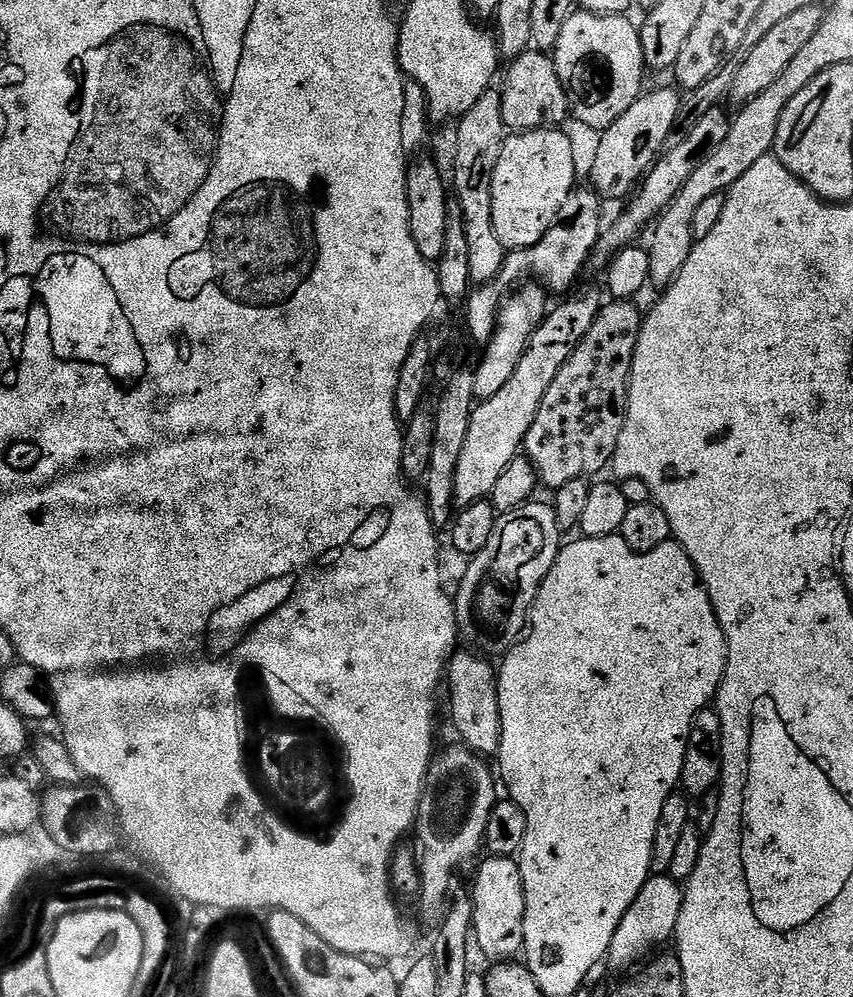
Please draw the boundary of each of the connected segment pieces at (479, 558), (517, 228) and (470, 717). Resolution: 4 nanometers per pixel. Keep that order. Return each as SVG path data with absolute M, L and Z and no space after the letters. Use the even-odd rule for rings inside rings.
M536 503L523 504L521 508L505 512L497 519L494 534L490 534L490 542L486 542L486 550L482 550L467 561L468 569L460 580L460 589L454 592L459 639L463 643L465 640L468 643L465 645L469 649L488 658L503 657L510 649L515 648L521 637L525 635L540 583L554 566L556 555L562 547L562 533L560 523L556 521L555 507L551 503Z
M559 127L535 128L533 132L516 132L505 139L502 154L492 179L494 198L494 234L506 250L532 248L552 229L568 195L577 187L576 152L572 140Z
M472 650L457 651L446 665L446 692L452 707L452 724L461 736L463 747L469 748L481 758L492 758L499 753L502 738L502 722L498 706L497 669L492 668L483 655Z

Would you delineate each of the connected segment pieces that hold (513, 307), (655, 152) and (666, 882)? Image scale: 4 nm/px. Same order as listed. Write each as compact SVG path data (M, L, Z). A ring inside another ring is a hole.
M528 282L517 287L503 301L494 334L488 339L483 349L485 352L480 365L475 365L474 368L474 394L477 401L494 398L494 394L498 394L502 386L506 386L506 381L514 374L514 369L518 367L522 354L526 354L526 346L534 330L538 330L538 326L550 311L548 299L550 299L549 293L539 283Z
M672 88L645 91L634 102L634 106L630 106L630 110L626 110L626 114L614 122L614 126L599 133L590 168L590 184L593 191L605 201L623 201L643 180L644 173L656 163L657 156L665 151L670 140L670 126L674 126L674 117L678 114L682 99L681 93Z
M667 874L649 875L642 890L638 890L638 898L634 898L630 910L626 910L618 930L614 930L614 942L610 942L610 950L606 957L607 963L612 963L616 968L628 968L631 964L636 963L639 965L641 961L651 957L657 951L655 948L659 944L664 944L667 940L669 943L676 935L678 914L682 910L683 901L683 887L671 876Z

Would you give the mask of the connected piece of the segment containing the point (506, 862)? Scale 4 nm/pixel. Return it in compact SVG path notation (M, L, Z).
M488 856L479 861L476 881L470 887L472 931L488 962L512 962L524 951L526 898L519 863L510 856Z

